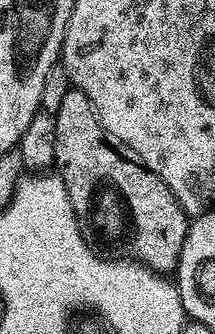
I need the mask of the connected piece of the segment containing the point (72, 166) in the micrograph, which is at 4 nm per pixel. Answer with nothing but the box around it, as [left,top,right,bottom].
[54,88,190,275]

